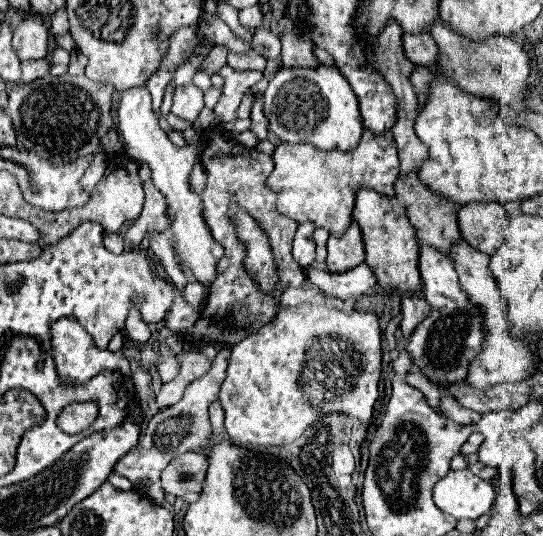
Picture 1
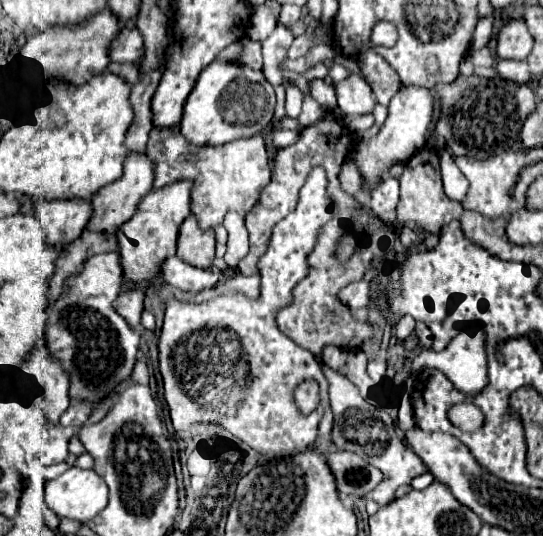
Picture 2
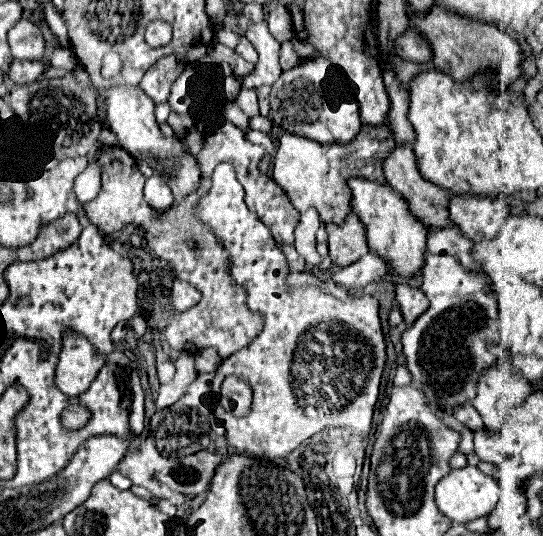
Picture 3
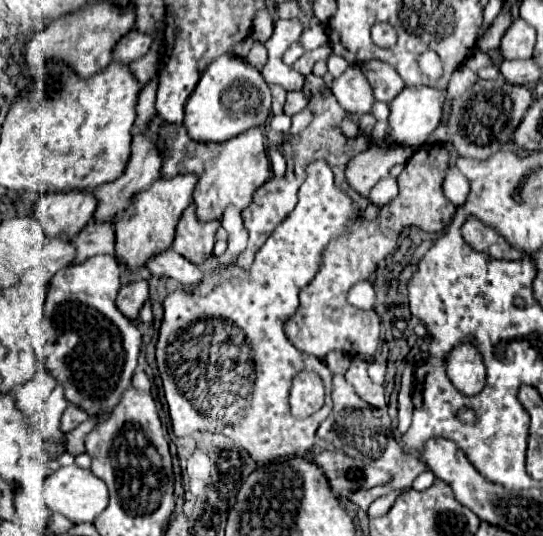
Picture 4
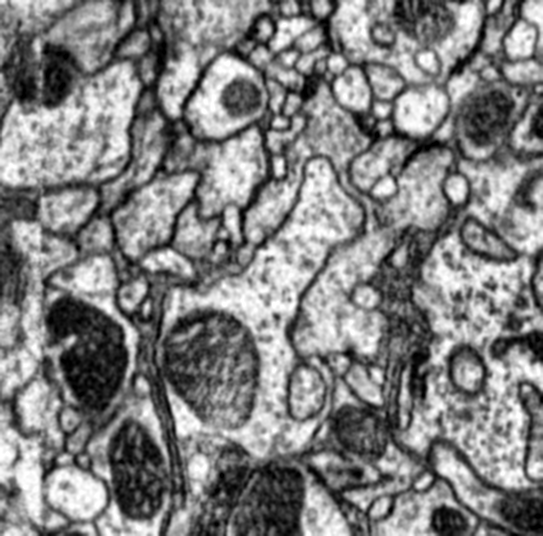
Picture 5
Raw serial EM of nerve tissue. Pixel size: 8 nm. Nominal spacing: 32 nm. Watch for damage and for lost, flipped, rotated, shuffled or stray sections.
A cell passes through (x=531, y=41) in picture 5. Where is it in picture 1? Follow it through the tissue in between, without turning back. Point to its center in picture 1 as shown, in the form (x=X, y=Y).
(x=30, y=39)

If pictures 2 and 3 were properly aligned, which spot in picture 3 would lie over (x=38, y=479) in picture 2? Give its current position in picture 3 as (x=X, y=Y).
(x=504, y=479)

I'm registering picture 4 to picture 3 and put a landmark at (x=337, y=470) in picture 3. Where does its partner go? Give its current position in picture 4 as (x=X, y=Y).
(x=205, y=470)

